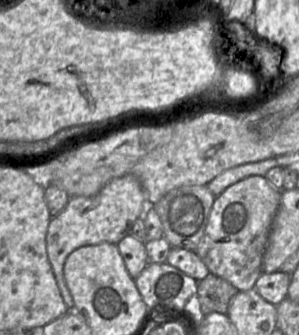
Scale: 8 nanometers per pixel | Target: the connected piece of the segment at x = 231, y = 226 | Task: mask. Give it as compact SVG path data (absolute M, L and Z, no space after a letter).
M257 175L232 184L215 198L203 237L196 250L210 273L227 280L238 291L247 291L255 288L257 279L263 273L264 251L280 200L281 191L274 188L265 176Z

